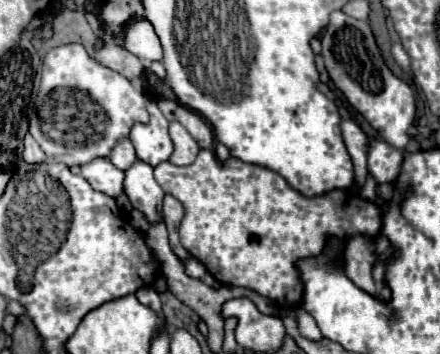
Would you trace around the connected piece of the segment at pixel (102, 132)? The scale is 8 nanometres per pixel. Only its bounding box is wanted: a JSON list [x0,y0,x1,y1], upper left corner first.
[33,43,149,167]

